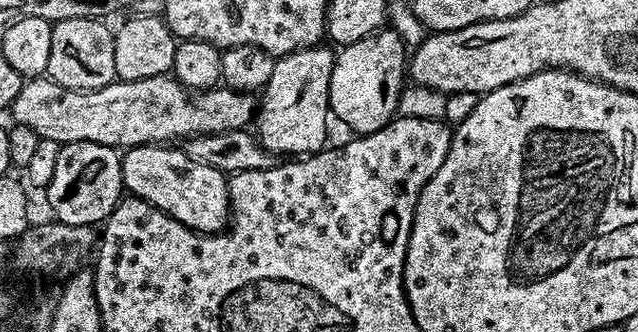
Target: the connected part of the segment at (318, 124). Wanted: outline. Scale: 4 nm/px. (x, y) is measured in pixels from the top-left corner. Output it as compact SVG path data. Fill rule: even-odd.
M319 43L310 49L297 49L275 60L272 79L261 90L256 105L258 143L272 154L309 155L327 148L326 117L331 116L330 80L336 53L324 46Z

